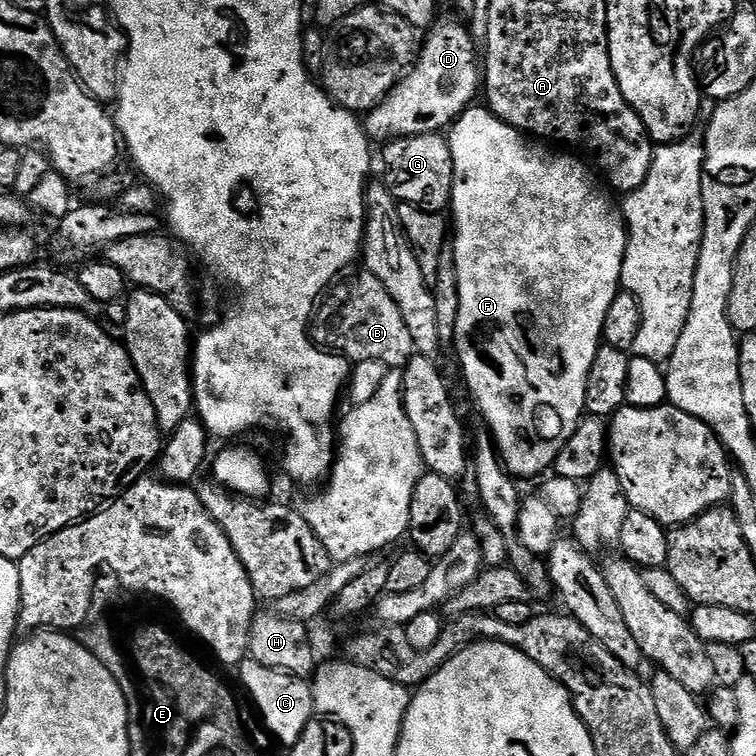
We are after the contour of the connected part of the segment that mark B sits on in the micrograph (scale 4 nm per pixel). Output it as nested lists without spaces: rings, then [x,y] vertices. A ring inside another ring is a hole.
[[[364,274],[361,280],[349,286],[344,305],[334,312],[332,325],[326,329],[326,338],[330,338],[339,349],[346,347],[353,357],[366,358],[375,363],[377,360],[380,364],[388,364],[384,366],[392,370],[403,369],[414,355],[410,326],[406,326],[402,310],[398,310],[386,286],[370,274]]]

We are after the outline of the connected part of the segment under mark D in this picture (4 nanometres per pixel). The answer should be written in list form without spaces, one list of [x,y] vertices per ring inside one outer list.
[[[443,20],[432,25],[425,40],[423,37],[418,48],[418,59],[410,74],[405,75],[379,106],[363,117],[369,141],[391,142],[402,136],[443,133],[475,101],[472,99],[482,88],[478,45],[465,25],[463,28],[456,20]]]

